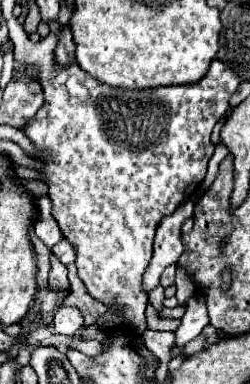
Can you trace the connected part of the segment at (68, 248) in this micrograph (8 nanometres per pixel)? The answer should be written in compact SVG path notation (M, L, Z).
M63 238L57 246L53 246L53 250L51 250L59 260L61 260L61 264L71 264L71 262L75 262L75 248Z

